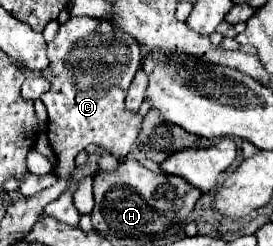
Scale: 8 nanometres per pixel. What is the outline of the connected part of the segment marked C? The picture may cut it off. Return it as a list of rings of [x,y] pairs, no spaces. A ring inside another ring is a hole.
[[[79,16],[69,18],[57,32],[55,40],[49,42],[49,68],[41,72],[45,80],[49,80],[51,88],[41,96],[41,102],[47,108],[49,120],[47,120],[47,136],[49,144],[57,156],[57,176],[71,176],[71,170],[75,170],[75,156],[85,150],[89,144],[103,146],[115,156],[125,156],[129,148],[133,146],[141,118],[139,114],[131,114],[125,110],[125,96],[129,90],[129,84],[137,70],[141,68],[141,46],[135,44],[135,38],[119,28],[115,28],[109,20]]]

